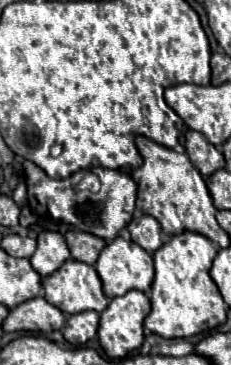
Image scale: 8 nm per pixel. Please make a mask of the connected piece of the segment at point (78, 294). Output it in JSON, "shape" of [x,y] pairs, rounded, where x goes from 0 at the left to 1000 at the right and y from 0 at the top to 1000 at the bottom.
{"shape":[[[294,710],[242,748],[199,759],[182,781],[199,825],[294,863],[355,852],[442,858],[476,830],[416,737],[355,715]]]}

